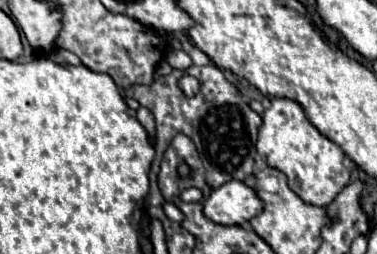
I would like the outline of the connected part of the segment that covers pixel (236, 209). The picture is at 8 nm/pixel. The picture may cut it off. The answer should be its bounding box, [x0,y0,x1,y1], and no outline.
[204,181,262,225]

